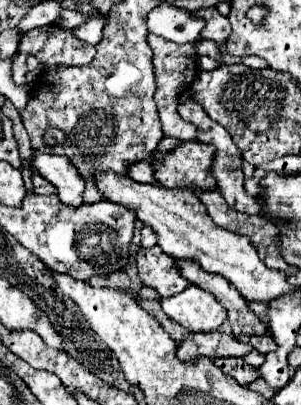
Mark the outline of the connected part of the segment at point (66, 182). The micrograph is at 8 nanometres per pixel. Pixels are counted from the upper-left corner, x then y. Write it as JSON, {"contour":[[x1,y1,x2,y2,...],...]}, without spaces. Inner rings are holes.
{"contour":[[32,149,30,163,34,163,34,171,38,175,42,175,54,187,58,187,56,191,58,191,58,197,62,199,62,203,72,205,72,207,82,205,84,181,78,175,78,171,74,171,68,157,56,157,56,155,48,155,38,149]]}

